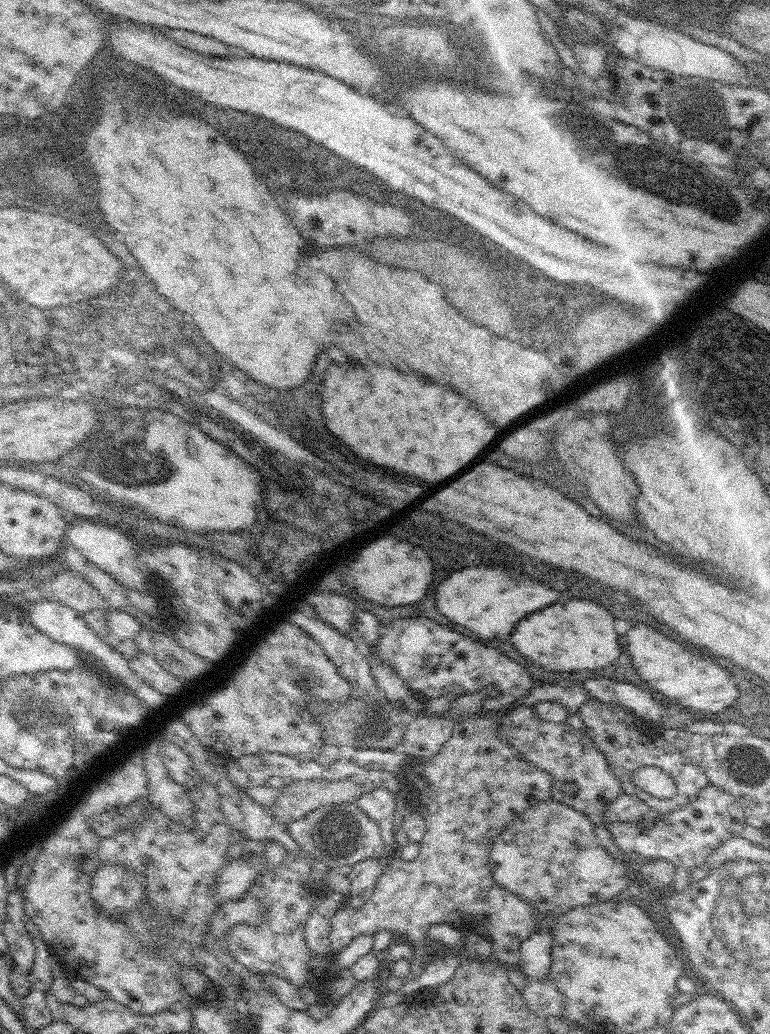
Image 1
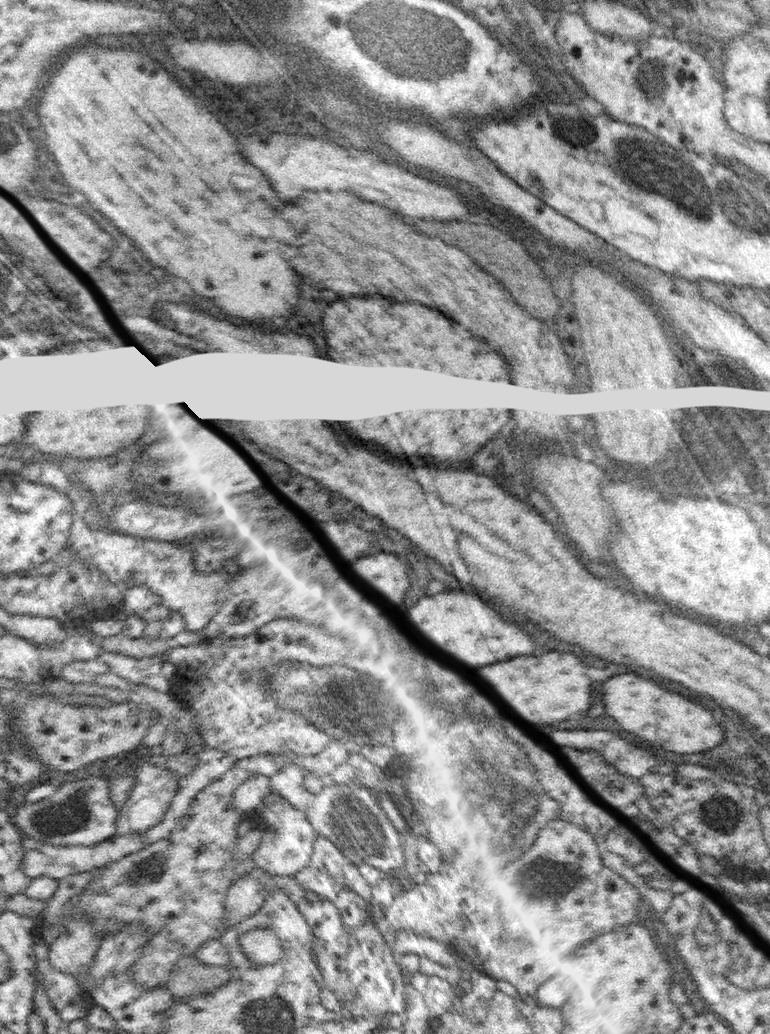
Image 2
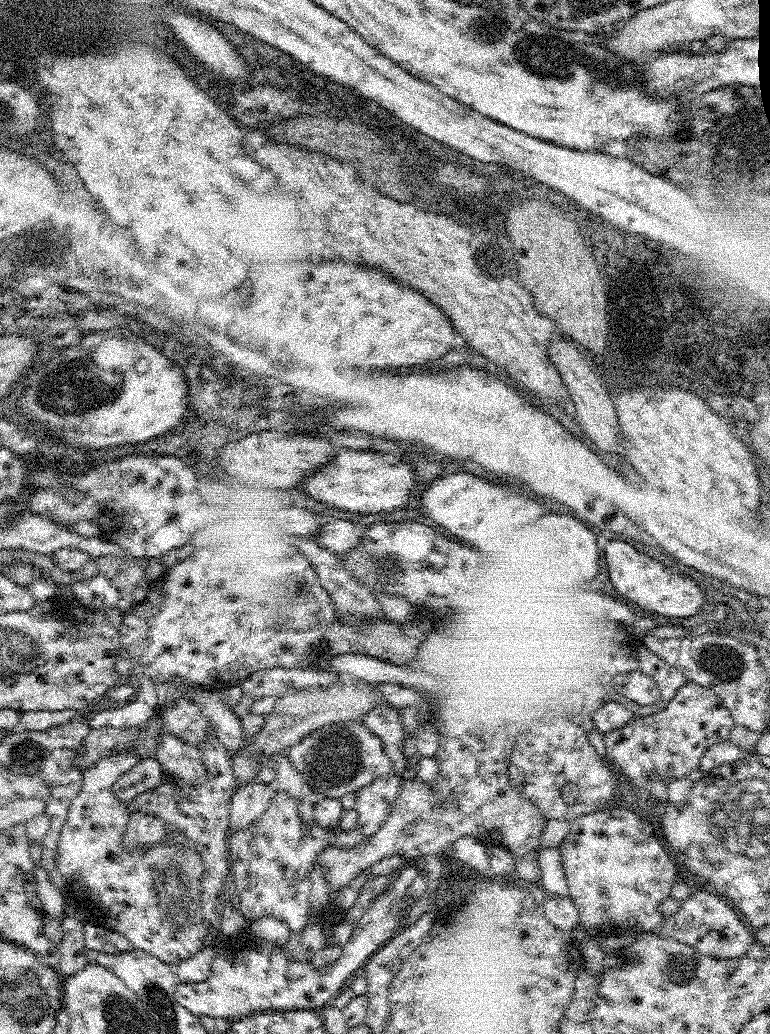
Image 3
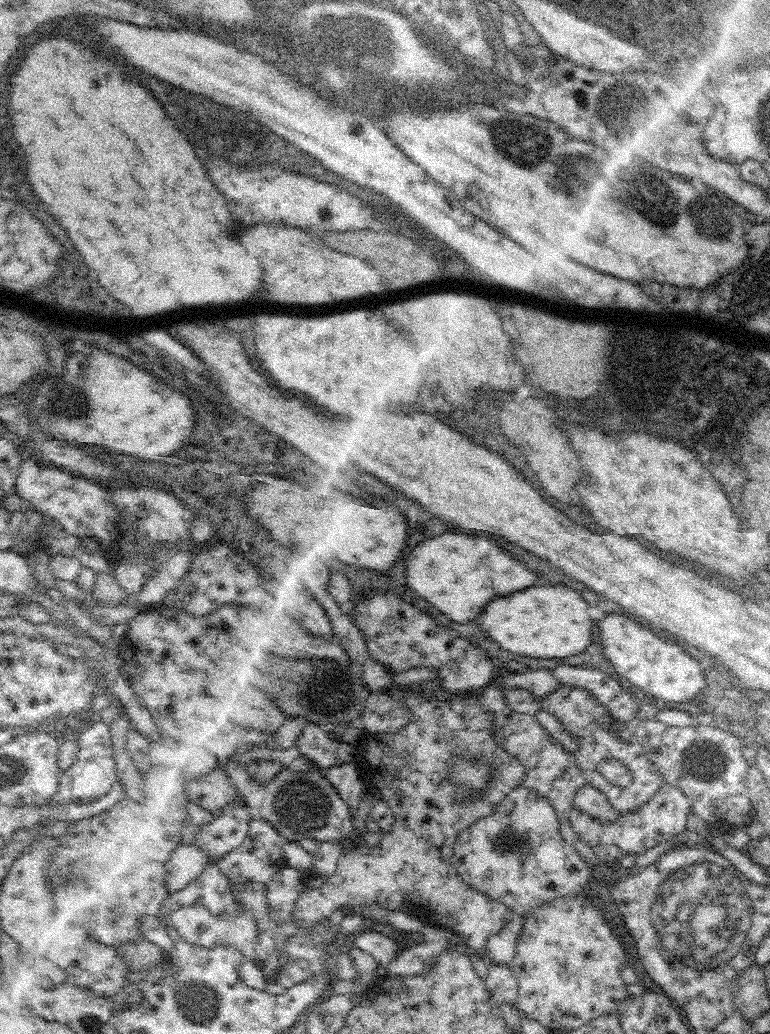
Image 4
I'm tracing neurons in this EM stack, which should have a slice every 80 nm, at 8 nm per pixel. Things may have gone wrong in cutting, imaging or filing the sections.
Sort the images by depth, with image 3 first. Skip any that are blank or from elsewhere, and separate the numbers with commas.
3, 1, 4, 2

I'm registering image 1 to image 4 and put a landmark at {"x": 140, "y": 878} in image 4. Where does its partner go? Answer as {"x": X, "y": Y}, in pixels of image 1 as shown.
{"x": 175, "y": 898}

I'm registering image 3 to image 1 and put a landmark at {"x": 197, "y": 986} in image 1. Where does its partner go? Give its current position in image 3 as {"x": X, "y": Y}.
{"x": 207, "y": 933}

